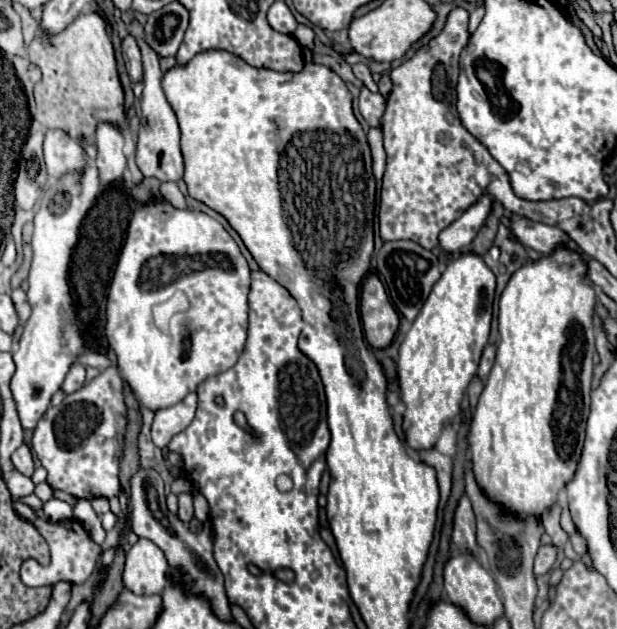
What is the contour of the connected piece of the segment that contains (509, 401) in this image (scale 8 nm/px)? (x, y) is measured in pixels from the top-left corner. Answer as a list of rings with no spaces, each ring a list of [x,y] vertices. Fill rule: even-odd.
[[[557,249],[553,255],[525,263],[515,271],[499,301],[501,337],[497,357],[475,407],[467,443],[475,481],[483,485],[483,493],[495,497],[499,505],[523,513],[523,517],[527,513],[539,513],[543,517],[551,511],[559,491],[575,477],[583,451],[595,355],[595,293],[585,277],[585,269],[585,263],[575,253]]]

